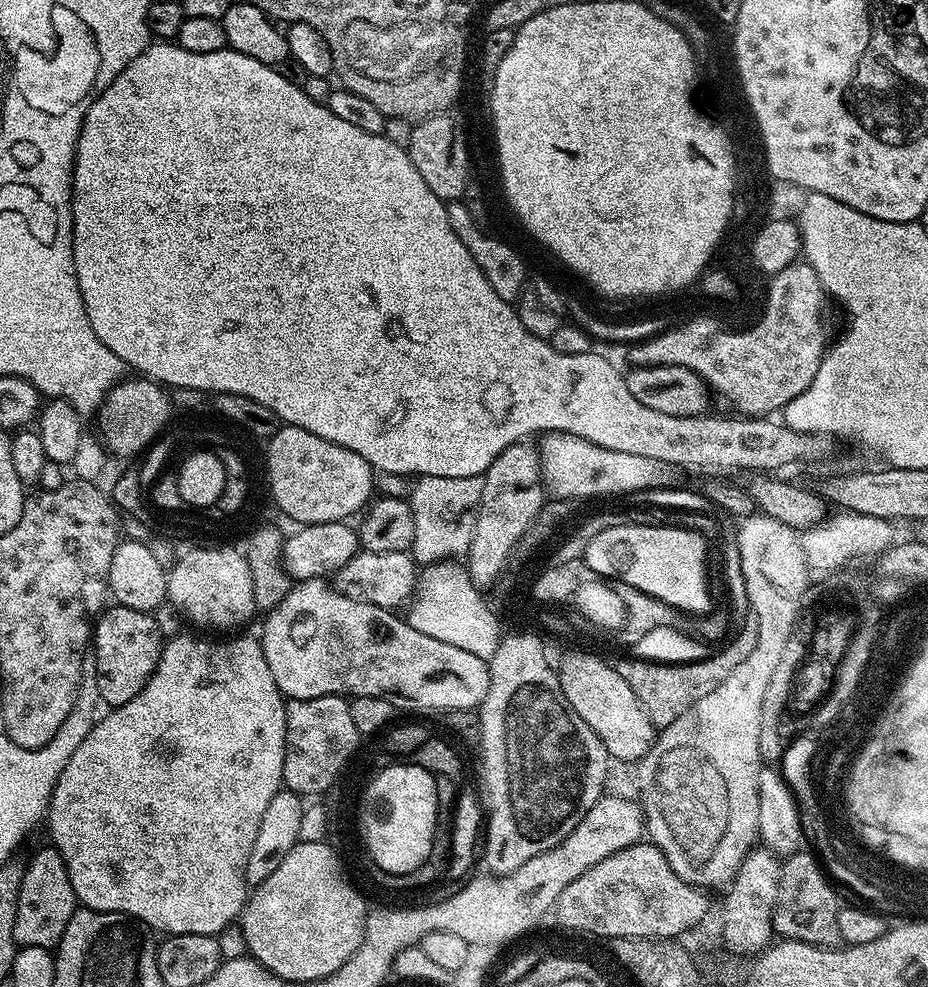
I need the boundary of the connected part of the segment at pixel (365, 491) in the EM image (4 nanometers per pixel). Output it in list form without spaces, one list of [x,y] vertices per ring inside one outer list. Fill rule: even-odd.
[[[293,424],[277,427],[266,444],[272,500],[290,519],[297,520],[297,525],[347,521],[348,516],[359,513],[373,499],[374,469],[362,454],[326,442],[326,438]]]

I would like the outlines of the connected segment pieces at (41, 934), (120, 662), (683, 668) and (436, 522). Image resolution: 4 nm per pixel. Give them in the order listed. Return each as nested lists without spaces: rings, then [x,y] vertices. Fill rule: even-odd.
[[[51,846],[38,849],[33,854],[32,861],[24,868],[22,886],[18,894],[18,914],[14,918],[14,938],[17,945],[20,948],[38,946],[49,950],[55,949],[62,934],[66,934],[66,922],[70,922],[77,907],[74,886],[70,886],[62,854],[58,854],[58,850]]]
[[[119,606],[110,608],[101,611],[94,624],[94,657],[98,676],[94,688],[100,691],[101,698],[108,703],[107,707],[114,709],[130,702],[130,698],[146,686],[160,661],[162,637],[153,613]]]
[[[751,614],[745,616],[740,633],[721,652],[713,651],[704,660],[690,661],[688,664],[664,664],[635,658],[615,661],[614,666],[618,674],[622,674],[626,686],[630,686],[630,690],[634,690],[634,694],[642,702],[653,728],[659,730],[670,726],[670,722],[674,722],[677,716],[682,715],[690,706],[694,706],[698,698],[706,698],[706,694],[710,694],[714,686],[722,686],[722,682],[726,682],[729,674],[738,667],[738,662],[742,662],[746,654],[754,650],[758,638],[758,622]]]
[[[426,475],[417,477],[415,481],[414,492],[408,499],[414,514],[414,542],[410,549],[412,558],[419,565],[427,566],[451,558],[458,558],[454,556],[463,557],[467,555],[470,542],[473,540],[474,526],[477,522],[477,510],[480,509],[484,477],[445,478],[438,475]]]

